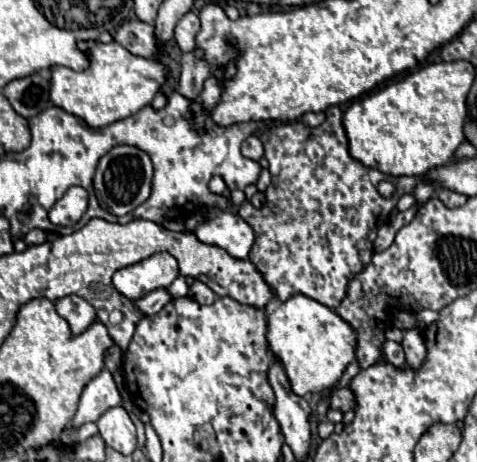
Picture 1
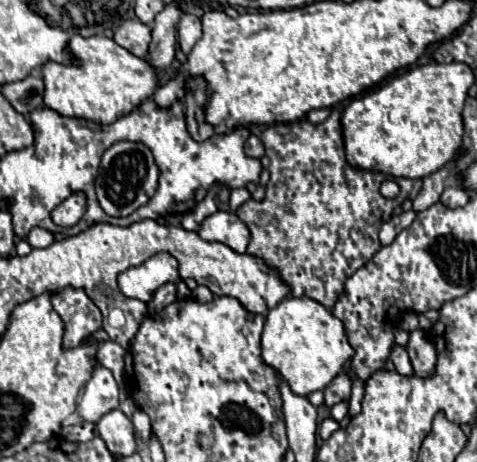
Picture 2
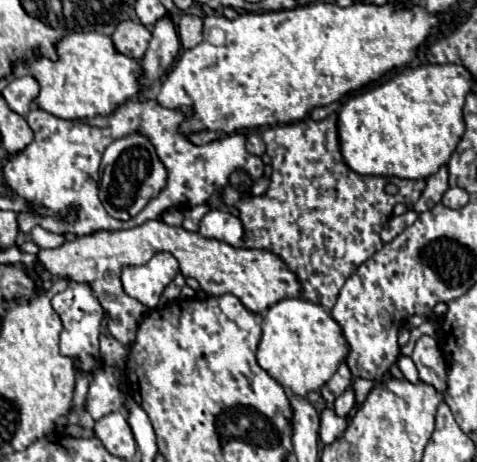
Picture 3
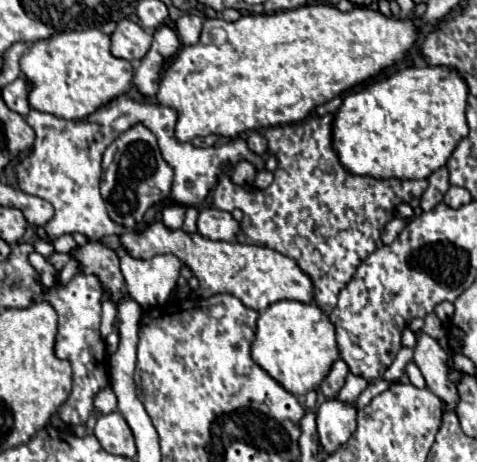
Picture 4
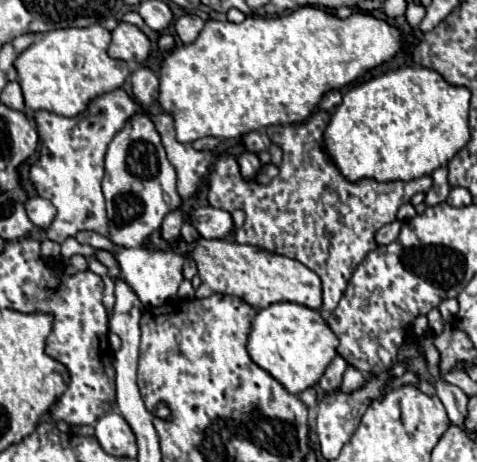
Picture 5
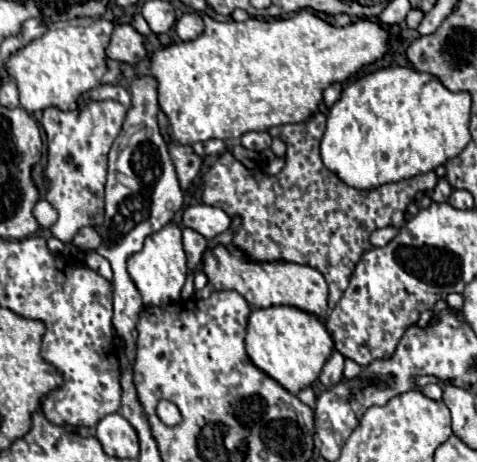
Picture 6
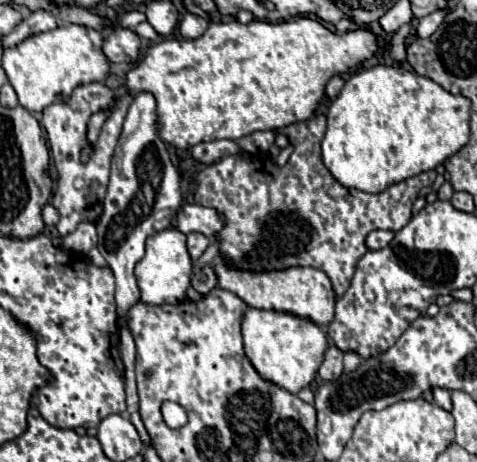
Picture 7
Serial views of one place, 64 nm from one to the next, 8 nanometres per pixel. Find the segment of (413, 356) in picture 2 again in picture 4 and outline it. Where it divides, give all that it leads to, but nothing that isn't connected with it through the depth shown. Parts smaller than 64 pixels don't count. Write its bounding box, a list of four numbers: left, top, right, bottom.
[414,334,460,412]

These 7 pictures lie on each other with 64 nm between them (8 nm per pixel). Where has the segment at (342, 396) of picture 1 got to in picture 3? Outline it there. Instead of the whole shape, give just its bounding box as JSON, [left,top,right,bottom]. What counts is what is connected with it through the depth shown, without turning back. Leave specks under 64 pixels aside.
[320,362,352,404]

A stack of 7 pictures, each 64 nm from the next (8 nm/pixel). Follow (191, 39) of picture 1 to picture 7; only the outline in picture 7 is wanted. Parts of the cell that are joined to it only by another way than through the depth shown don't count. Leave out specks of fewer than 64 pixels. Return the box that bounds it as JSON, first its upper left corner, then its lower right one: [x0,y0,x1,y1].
[180,14,208,38]

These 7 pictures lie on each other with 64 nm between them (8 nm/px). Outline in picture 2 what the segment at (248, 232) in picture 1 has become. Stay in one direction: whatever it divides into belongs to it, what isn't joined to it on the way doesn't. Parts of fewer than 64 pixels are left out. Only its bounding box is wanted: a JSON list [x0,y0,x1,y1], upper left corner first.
[198,212,250,252]

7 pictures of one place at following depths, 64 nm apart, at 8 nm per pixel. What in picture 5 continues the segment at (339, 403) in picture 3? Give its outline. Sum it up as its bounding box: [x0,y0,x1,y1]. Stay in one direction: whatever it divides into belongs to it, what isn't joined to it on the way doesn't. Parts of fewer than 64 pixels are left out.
[342,366,364,392]

